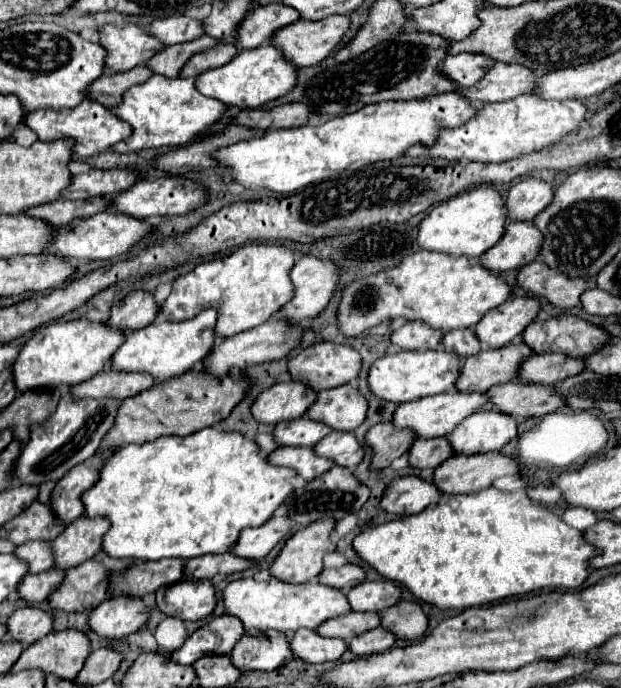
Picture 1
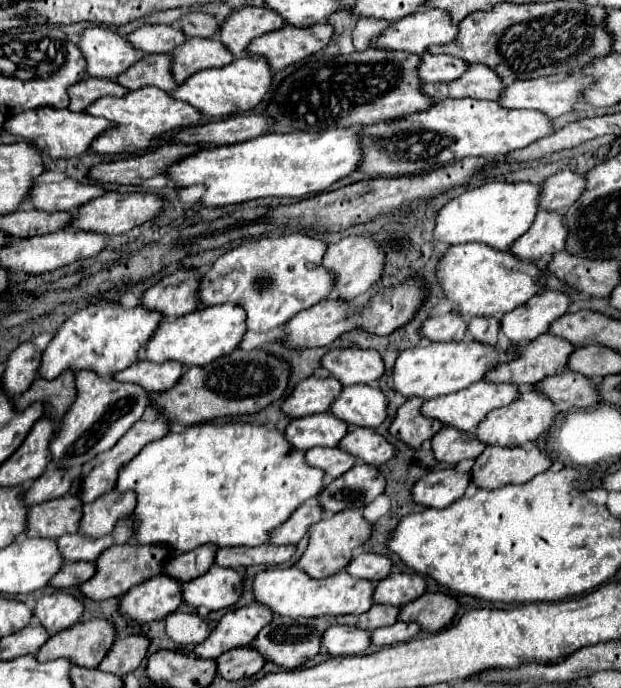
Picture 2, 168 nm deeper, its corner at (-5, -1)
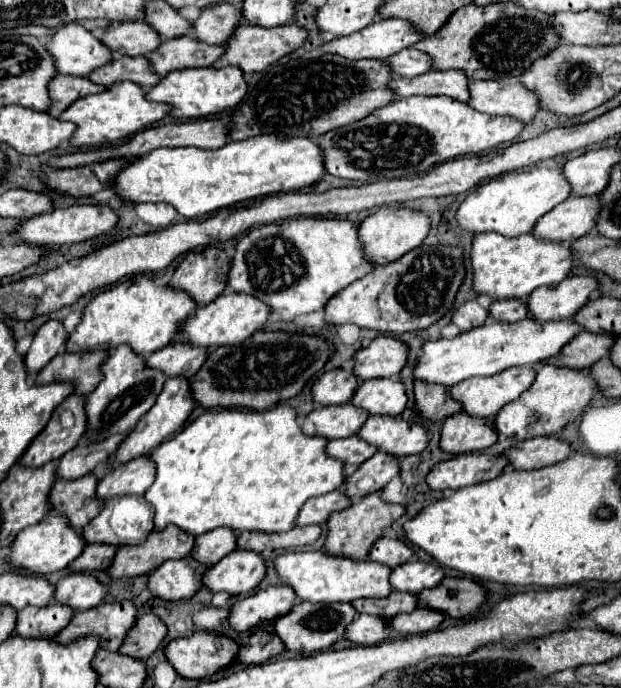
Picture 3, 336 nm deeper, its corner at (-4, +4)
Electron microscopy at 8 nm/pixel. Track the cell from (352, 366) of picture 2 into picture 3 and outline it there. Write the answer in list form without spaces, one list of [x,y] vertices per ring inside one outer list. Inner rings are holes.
[[[378,336],[370,346],[354,354],[354,374],[360,380],[396,376],[406,366],[408,352],[410,348],[404,342],[392,336]]]

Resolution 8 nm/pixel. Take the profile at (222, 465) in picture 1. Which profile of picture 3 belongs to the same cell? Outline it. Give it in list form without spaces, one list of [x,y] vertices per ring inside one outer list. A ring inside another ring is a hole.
[[[278,404],[264,412],[254,410],[220,410],[198,416],[182,432],[174,434],[170,442],[160,444],[152,452],[158,466],[154,484],[144,498],[156,510],[156,530],[176,524],[194,536],[226,526],[232,530],[258,532],[286,532],[296,526],[300,506],[312,498],[328,494],[344,484],[344,462],[326,454],[328,438],[306,436],[298,422],[296,410],[288,404]]]

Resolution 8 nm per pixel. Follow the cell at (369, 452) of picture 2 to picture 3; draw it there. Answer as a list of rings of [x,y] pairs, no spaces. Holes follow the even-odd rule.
[[[370,416],[358,436],[394,456],[420,454],[428,446],[428,428],[394,416]]]

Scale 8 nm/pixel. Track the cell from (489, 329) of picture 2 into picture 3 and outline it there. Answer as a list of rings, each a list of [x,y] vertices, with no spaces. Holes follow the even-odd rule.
[[[504,298],[494,302],[490,308],[490,318],[500,320],[500,322],[518,322],[528,316],[526,304],[518,298]]]

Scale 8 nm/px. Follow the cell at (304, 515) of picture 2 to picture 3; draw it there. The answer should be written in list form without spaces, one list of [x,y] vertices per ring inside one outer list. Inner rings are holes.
[[[338,488],[334,492],[328,492],[320,498],[308,498],[304,502],[300,514],[298,514],[298,526],[308,526],[308,524],[324,524],[332,512],[348,508],[352,500]]]

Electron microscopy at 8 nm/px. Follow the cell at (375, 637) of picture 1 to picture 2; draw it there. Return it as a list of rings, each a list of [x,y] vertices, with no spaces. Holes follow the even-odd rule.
[[[397,621],[395,625],[389,627],[379,627],[377,631],[371,633],[371,645],[373,647],[387,647],[387,645],[395,645],[395,643],[403,643],[413,639],[421,629],[415,623],[403,623]]]

